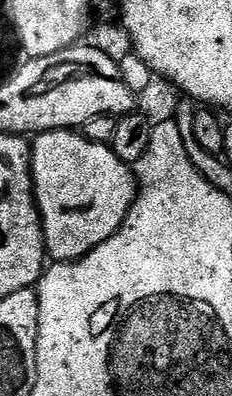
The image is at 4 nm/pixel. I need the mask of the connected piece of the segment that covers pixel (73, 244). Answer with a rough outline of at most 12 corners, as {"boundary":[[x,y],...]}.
{"boundary":[[54,129],[31,145],[43,242],[79,261],[127,224],[132,166]]}

